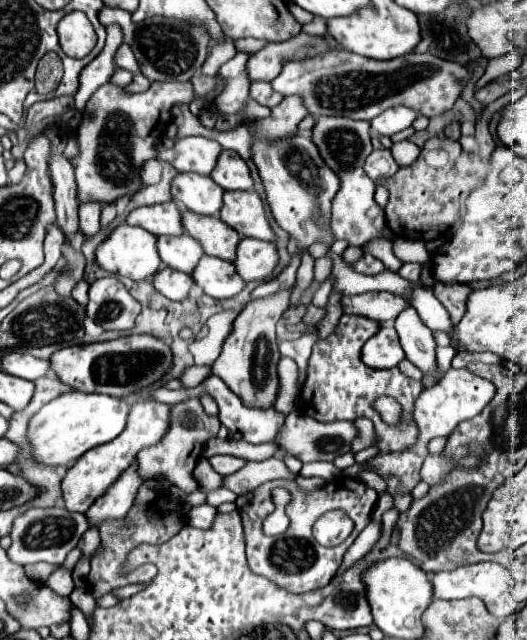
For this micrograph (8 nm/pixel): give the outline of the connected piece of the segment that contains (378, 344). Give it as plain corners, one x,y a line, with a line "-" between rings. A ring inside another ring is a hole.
382,323
380,331
362,347
362,361
374,369
392,369
404,359
394,325

